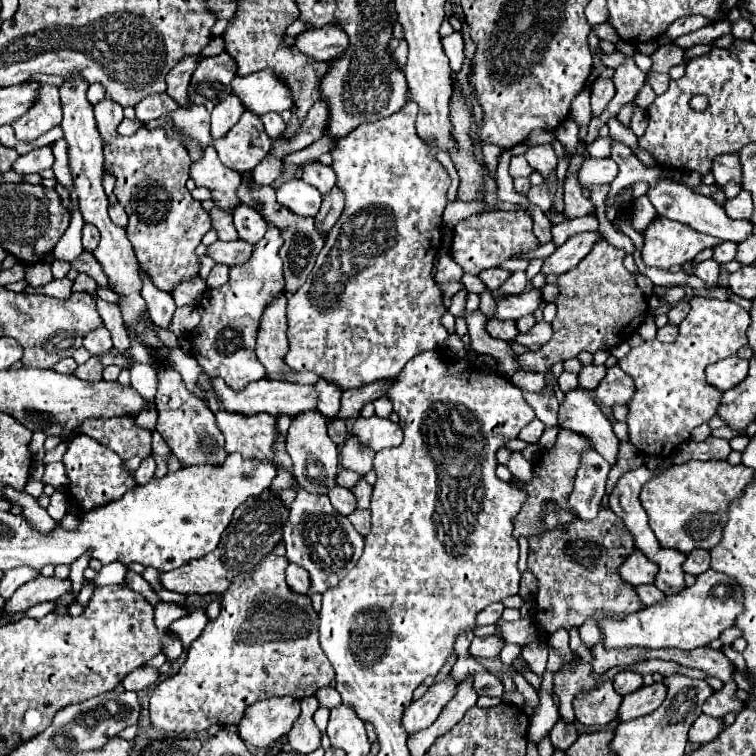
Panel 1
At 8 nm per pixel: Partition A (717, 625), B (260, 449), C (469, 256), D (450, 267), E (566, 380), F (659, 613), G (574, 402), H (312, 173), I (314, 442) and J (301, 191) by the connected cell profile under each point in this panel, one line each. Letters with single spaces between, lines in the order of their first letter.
A F
B
C
D
E
G
H
I
J

